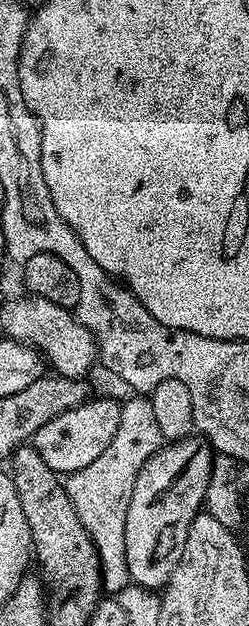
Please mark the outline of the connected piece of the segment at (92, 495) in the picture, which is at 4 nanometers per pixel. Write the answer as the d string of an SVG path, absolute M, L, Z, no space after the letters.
M126 401L121 409L119 430L103 452L103 456L99 456L92 464L87 464L87 468L64 479L66 494L98 550L102 585L106 595L120 595L120 590L125 585L130 585L125 539L127 508L131 504L135 482L143 464L147 464L149 457L161 449L163 441L164 438L153 416L151 402Z

